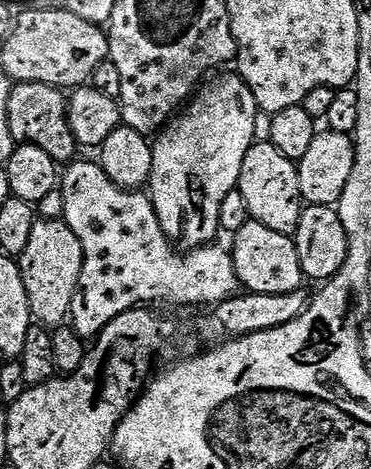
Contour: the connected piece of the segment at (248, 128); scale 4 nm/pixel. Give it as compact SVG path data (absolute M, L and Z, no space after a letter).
M233 77L212 83L207 94L199 93L152 142L154 159L148 183L150 202L160 220L162 231L170 237L171 243L186 250L196 250L217 239L214 237L220 234L220 204L224 204L224 196L228 196L228 192L238 189L244 156L256 141L254 133L258 130L260 119L256 96L252 96L242 77Z

